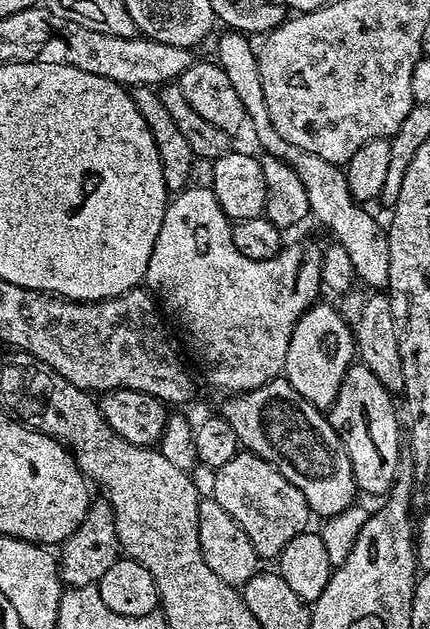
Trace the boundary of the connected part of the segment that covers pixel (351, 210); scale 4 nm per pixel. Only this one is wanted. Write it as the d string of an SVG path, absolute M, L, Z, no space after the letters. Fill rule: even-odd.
M234 30L224 31L224 36L219 40L219 57L217 63L220 68L225 70L225 74L229 77L229 82L233 82L233 90L237 90L237 98L241 98L241 106L245 106L247 111L247 119L249 128L255 131L255 140L264 149L266 155L278 156L288 164L297 174L297 178L301 178L301 182L305 186L305 194L309 198L309 206L311 207L310 215L316 216L329 231L332 232L334 239L342 244L354 268L354 275L364 280L371 287L371 290L386 289L387 279L389 278L389 242L387 241L387 233L384 225L379 225L369 213L366 207L360 206L351 197L351 188L347 184L347 173L342 167L336 164L325 162L323 158L317 158L313 154L309 154L305 150L301 150L297 146L293 146L289 142L285 142L285 138L281 138L281 134L277 134L277 130L273 126L273 122L269 118L269 110L265 106L265 90L261 86L261 74L259 73L259 57L256 49L251 49L251 44L246 35Z

